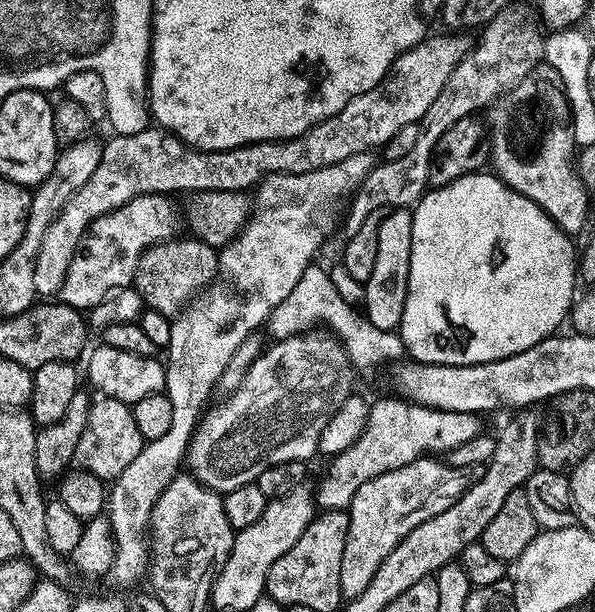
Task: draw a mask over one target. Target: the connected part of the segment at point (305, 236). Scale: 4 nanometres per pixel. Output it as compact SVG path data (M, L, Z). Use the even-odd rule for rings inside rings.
M373 151L361 152L360 154L352 154L352 158L344 158L344 162L336 162L332 166L324 166L324 170L312 170L308 174L276 174L275 176L268 176L256 188L256 209L254 210L250 223L246 225L238 237L233 240L231 244L227 244L225 248L218 252L218 281L211 284L209 288L205 289L187 307L180 312L177 318L172 323L172 338L170 339L170 347L165 349L164 363L166 365L166 390L165 395L172 402L172 426L168 426L168 430L161 438L155 440L145 441L140 450L140 454L136 454L136 458L132 458L132 462L128 462L128 470L124 470L124 474L120 474L109 485L108 488L108 519L110 522L110 530L114 540L114 565L112 567L113 575L118 575L122 580L134 580L138 575L145 573L148 568L148 561L150 559L150 550L148 547L148 533L150 530L150 515L156 506L156 502L160 498L160 494L164 494L164 490L168 486L168 482L172 482L172 478L179 475L180 469L188 456L188 449L190 446L190 439L194 437L194 430L198 427L200 421L204 416L204 409L207 407L206 399L211 395L215 395L218 387L218 379L220 373L224 370L224 365L228 363L228 358L232 358L233 352L236 351L236 346L240 346L240 342L244 342L244 338L248 338L248 334L259 331L269 321L272 310L276 310L276 306L280 306L280 302L284 302L284 298L288 298L288 294L292 294L292 286L296 286L296 282L300 282L300 274L304 274L304 270L308 270L315 263L314 255L322 248L322 243L329 238L334 232L334 227L339 227L340 212L338 216L338 203L349 201L354 193L358 191L358 187L366 181L370 171L374 169L376 157Z

